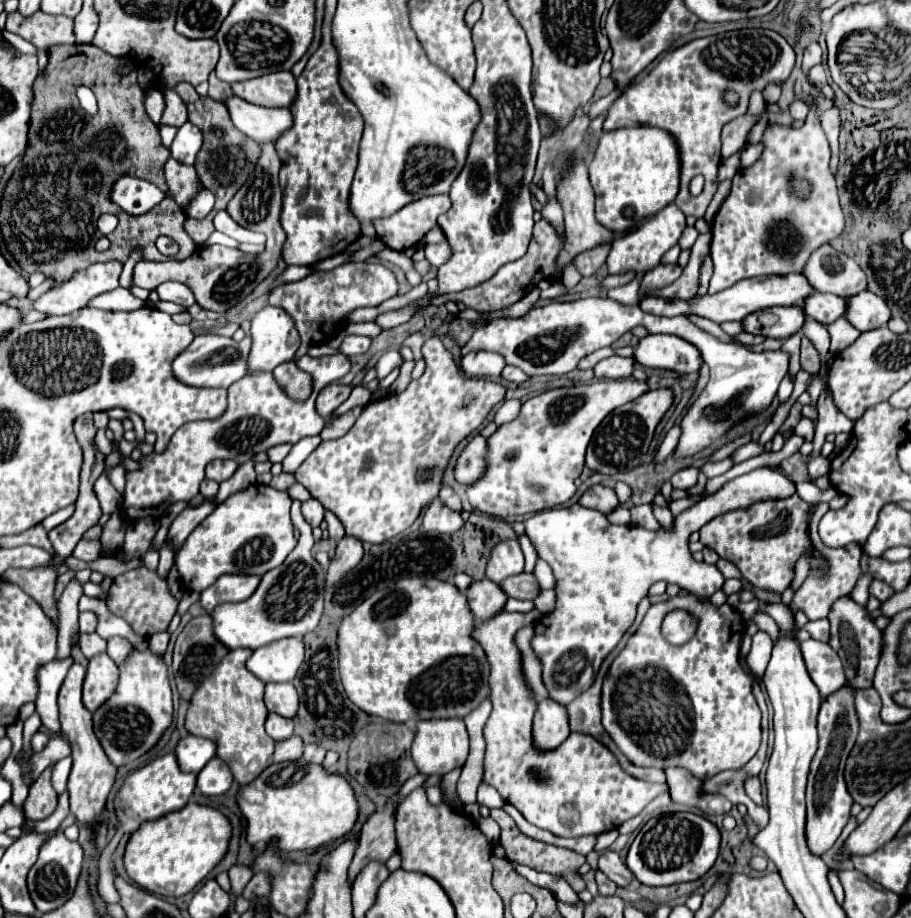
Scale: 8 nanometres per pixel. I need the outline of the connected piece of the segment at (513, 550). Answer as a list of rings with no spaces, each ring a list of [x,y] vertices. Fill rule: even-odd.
[[[503,540],[497,542],[491,550],[491,556],[487,560],[487,578],[495,584],[505,580],[507,576],[515,576],[523,572],[523,552],[519,546],[519,540]]]

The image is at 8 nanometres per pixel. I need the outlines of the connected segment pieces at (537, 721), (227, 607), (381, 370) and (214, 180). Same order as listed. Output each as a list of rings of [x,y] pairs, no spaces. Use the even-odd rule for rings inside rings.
[[[543,698],[533,718],[533,746],[539,752],[555,750],[569,736],[567,710],[553,700]]]
[[[295,500],[293,506],[291,506],[291,518],[293,518],[295,528],[301,534],[299,534],[299,544],[287,556],[287,560],[279,568],[273,568],[271,572],[263,574],[263,580],[261,580],[259,588],[255,590],[255,594],[249,600],[243,600],[243,602],[237,602],[237,604],[219,604],[211,612],[211,618],[213,618],[213,634],[229,650],[235,650],[235,648],[251,648],[251,650],[257,650],[259,646],[269,644],[269,642],[279,640],[279,638],[287,638],[287,636],[301,638],[301,636],[309,634],[311,630],[315,630],[315,626],[319,624],[319,618],[321,618],[321,612],[323,612],[325,574],[323,574],[321,566],[317,564],[317,560],[311,556],[311,548],[313,548],[315,540],[313,540],[313,534],[311,534],[311,526],[307,524],[307,520],[301,514],[301,502],[299,500]]]
[[[397,350],[385,352],[377,362],[377,378],[385,378],[395,368],[401,368],[401,354]]]
[[[189,86],[189,108],[187,110],[189,110],[189,122],[195,124],[195,126],[199,126],[199,130],[203,132],[203,146],[201,146],[197,158],[195,158],[195,170],[197,170],[199,180],[203,182],[203,186],[209,188],[211,192],[215,192],[215,198],[217,198],[215,210],[213,210],[213,214],[215,214],[217,210],[221,210],[221,208],[227,206],[227,202],[233,198],[233,194],[243,186],[243,182],[251,174],[251,168],[255,168],[255,160],[259,156],[259,146],[249,136],[243,136],[243,132],[239,132],[231,124],[229,112],[227,112],[227,108],[225,108],[223,102],[215,102],[209,96],[199,96],[193,86]]]

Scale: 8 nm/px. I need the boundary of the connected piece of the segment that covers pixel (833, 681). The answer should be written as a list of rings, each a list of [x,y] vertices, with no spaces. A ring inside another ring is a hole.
[[[809,638],[801,642],[801,654],[805,660],[807,672],[815,682],[815,686],[819,688],[823,699],[848,683],[841,660],[839,656],[835,656],[829,644]]]

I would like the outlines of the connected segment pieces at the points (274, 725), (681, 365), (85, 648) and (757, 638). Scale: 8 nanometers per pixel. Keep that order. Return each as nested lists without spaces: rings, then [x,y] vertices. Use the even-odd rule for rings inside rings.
[[[269,714],[267,716],[267,722],[265,722],[265,730],[277,742],[287,740],[287,738],[293,736],[293,720],[283,718],[279,714]]]
[[[647,334],[639,340],[633,358],[647,368],[665,368],[679,374],[697,372],[703,364],[693,344],[671,334]]]
[[[93,632],[93,634],[83,634],[83,636],[79,638],[79,648],[81,648],[81,652],[83,652],[85,658],[91,658],[91,656],[103,652],[105,646],[107,646],[107,642],[105,642],[97,632]]]
[[[759,632],[759,634],[753,636],[753,646],[751,646],[751,652],[745,656],[745,660],[747,660],[749,668],[751,668],[753,672],[757,672],[759,676],[763,676],[763,672],[765,672],[765,668],[767,668],[771,650],[773,650],[773,642],[771,642],[769,634]]]

